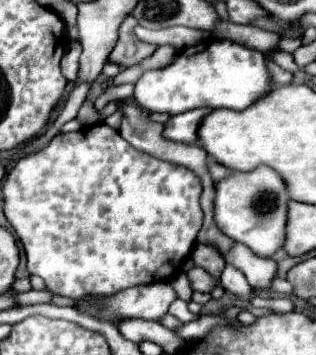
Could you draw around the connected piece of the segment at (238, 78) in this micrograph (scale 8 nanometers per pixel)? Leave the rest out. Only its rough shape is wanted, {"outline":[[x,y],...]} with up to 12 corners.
{"outline":[[180,50],[134,84],[142,110],[244,110],[270,88],[262,52]]}

